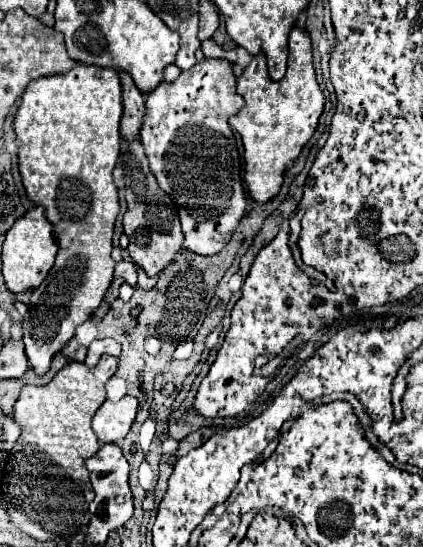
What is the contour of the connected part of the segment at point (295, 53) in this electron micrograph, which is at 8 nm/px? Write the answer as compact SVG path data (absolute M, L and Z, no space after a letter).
M293 27L289 35L289 65L281 81L267 77L267 59L263 53L255 55L249 67L243 69L237 81L237 93L245 97L245 107L237 117L231 117L231 127L241 135L245 145L245 181L255 201L269 201L277 195L287 165L299 155L303 145L311 139L317 121L323 113L325 97L317 83L311 39L303 27Z

